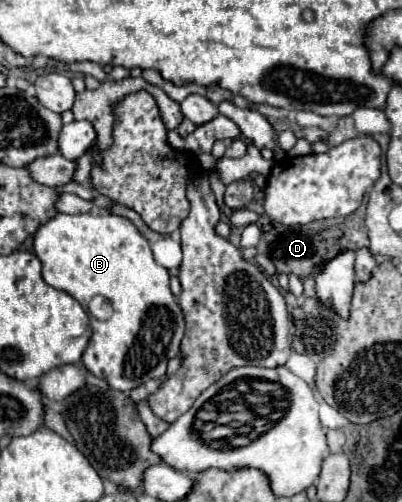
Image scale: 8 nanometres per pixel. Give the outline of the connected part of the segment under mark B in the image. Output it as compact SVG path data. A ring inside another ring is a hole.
M57 214L43 224L33 238L33 250L43 262L43 278L49 286L73 296L83 308L87 308L87 312L89 303L95 298L104 297L112 307L107 319L97 319L88 312L92 336L87 350L83 352L85 368L121 392L129 392L151 378L163 376L167 372L167 362L179 354L185 320L177 298L169 290L169 272L153 260L149 242L141 236L141 232L127 218L115 214Z

